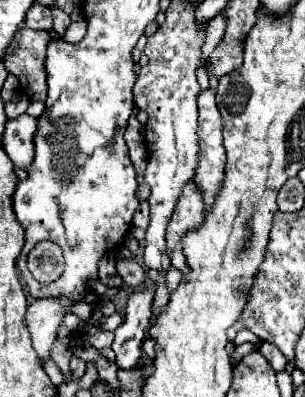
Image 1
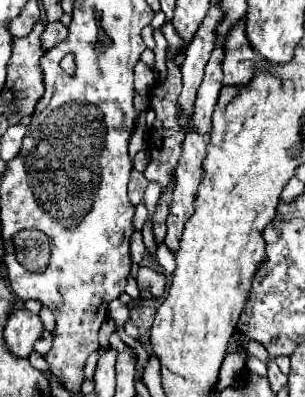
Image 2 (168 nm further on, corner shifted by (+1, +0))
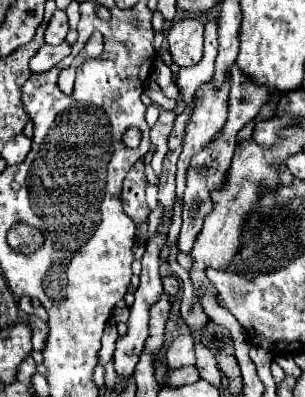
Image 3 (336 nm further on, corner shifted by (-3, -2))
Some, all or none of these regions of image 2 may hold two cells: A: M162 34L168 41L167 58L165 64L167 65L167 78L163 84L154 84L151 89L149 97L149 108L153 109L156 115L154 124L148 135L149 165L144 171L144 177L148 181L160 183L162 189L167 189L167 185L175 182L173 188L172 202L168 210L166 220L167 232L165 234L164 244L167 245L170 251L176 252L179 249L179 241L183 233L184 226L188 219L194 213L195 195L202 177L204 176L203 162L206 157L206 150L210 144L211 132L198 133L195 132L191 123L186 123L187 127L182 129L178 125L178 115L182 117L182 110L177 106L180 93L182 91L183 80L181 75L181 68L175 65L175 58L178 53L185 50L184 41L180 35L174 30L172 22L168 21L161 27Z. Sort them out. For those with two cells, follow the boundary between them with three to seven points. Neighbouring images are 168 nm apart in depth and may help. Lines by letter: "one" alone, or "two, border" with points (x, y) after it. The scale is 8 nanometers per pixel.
A: two, border (192, 127), (183, 137), (178, 163), (172, 175), (174, 180)

